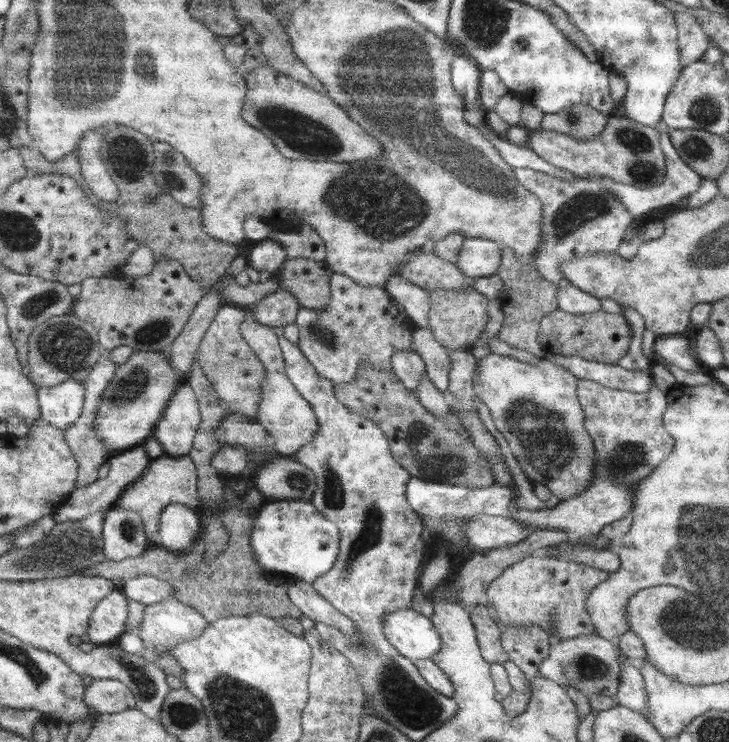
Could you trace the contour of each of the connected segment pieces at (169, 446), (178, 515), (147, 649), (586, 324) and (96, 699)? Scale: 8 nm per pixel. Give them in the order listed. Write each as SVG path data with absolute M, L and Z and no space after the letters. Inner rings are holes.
M183 379L164 408L153 435L162 444L165 454L187 456L201 421L198 398L192 386Z
M170 502L162 509L158 526L158 532L150 543L180 553L194 545L202 531L198 510L178 502Z
M168 597L157 603L146 605L144 618L140 623L136 634L143 641L143 650L140 652L144 659L150 662L159 662L161 653L168 653L172 645L176 645L186 639L194 639L202 634L208 626L208 622L194 607L180 602L176 597Z
M556 309L541 318L538 328L537 342L545 350L546 356L580 356L584 360L615 365L628 352L633 336L629 322L621 313L614 314L604 310L592 314L568 314Z
M106 678L92 679L85 702L100 714L115 714L136 707L132 692L122 682Z

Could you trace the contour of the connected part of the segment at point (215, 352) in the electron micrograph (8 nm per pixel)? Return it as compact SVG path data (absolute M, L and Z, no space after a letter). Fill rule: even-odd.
M222 304L206 330L206 335L200 341L197 357L202 371L212 383L218 397L226 403L228 412L254 420L260 399L260 383L266 379L266 370L240 333L240 324L245 316L245 307Z

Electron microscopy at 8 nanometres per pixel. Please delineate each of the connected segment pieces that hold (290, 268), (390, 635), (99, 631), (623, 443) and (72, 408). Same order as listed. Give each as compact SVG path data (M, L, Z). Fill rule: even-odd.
M298 258L287 259L283 268L274 275L280 281L280 288L294 294L302 308L322 310L330 304L332 274L324 261Z
M411 607L394 609L384 615L382 634L402 656L412 662L432 659L442 647L440 634L432 620Z
M115 588L94 607L88 621L88 638L96 646L117 642L128 627L128 599Z
M578 379L576 394L582 412L584 412L584 428L588 430L594 444L594 465L593 472L591 472L594 479L592 479L592 483L582 493L572 495L568 499L562 499L552 508L532 511L514 509L512 513L507 514L505 512L505 514L514 522L526 524L531 529L565 530L575 536L587 537L600 533L602 527L608 523L627 517L632 512L636 486L642 480L650 477L662 460L666 460L674 448L674 438L664 429L664 419L662 419L664 412L666 412L668 395L658 390L655 383L646 392L630 392L628 390L616 390L590 379Z
M65 380L56 386L37 387L37 401L42 420L65 431L79 418L86 392L81 381Z

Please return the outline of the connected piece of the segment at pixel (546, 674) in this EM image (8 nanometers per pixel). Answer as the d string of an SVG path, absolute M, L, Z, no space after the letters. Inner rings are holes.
M576 636L571 639L555 639L551 638L551 649L549 655L544 658L540 664L539 674L546 680L552 680L563 686L567 691L567 686L579 688L583 693L590 698L593 694L607 695L614 699L619 684L620 667L622 662L618 660L618 650L612 643L611 639L605 639L602 636Z

